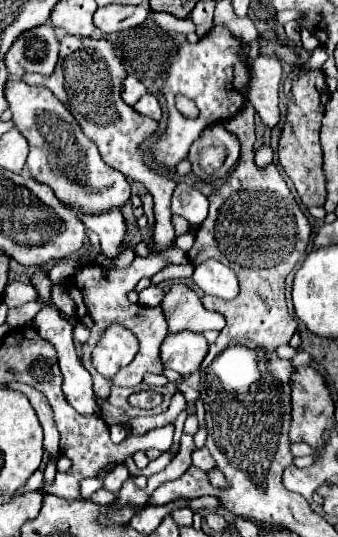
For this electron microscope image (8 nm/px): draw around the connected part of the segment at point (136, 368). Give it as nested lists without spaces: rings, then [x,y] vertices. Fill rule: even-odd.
[[[173,246],[171,250],[167,250],[163,254],[151,252],[145,258],[137,256],[133,260],[133,264],[125,270],[103,270],[99,280],[85,280],[83,286],[79,286],[79,276],[73,278],[73,282],[69,282],[69,294],[75,300],[77,308],[81,308],[81,310],[77,310],[77,318],[81,324],[85,324],[91,330],[91,338],[83,344],[81,362],[83,362],[85,370],[89,370],[89,374],[93,376],[93,388],[99,398],[107,398],[111,386],[133,388],[141,384],[145,372],[161,374],[163,366],[161,366],[161,358],[159,358],[159,346],[167,334],[167,322],[163,318],[162,308],[161,306],[141,307],[139,304],[131,304],[127,300],[127,292],[131,288],[135,288],[135,284],[141,278],[153,276],[155,272],[159,272],[161,268],[165,268],[169,264],[185,264],[185,262],[187,262],[187,254],[183,250],[179,250],[177,246]],[[111,324],[119,324],[119,326],[125,326],[127,330],[131,330],[139,341],[139,351],[135,358],[127,366],[121,368],[113,378],[101,378],[101,374],[91,364],[91,352],[93,352],[93,346],[97,346],[97,338],[101,338],[101,330],[105,330],[105,326],[111,326]]]

